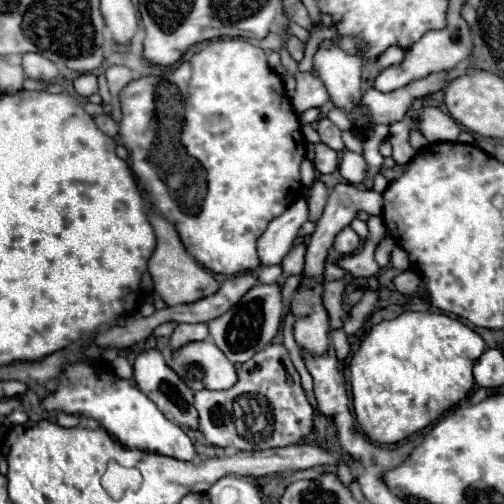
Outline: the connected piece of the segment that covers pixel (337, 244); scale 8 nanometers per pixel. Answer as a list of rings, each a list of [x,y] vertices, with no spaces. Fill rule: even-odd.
[[[345,226],[337,236],[335,236],[335,242],[333,242],[333,248],[339,256],[347,256],[351,252],[355,252],[359,248],[361,240],[359,236],[355,234],[355,230],[351,226]]]

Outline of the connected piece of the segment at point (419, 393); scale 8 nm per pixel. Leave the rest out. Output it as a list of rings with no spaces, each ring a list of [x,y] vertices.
[[[403,312],[401,316],[393,318],[393,320],[383,320],[379,324],[375,324],[367,336],[361,340],[361,346],[359,350],[353,354],[351,362],[349,362],[349,370],[351,370],[351,394],[353,394],[353,410],[355,410],[355,418],[361,426],[361,430],[373,440],[373,442],[379,442],[379,444],[397,444],[405,438],[409,438],[411,434],[431,426],[437,418],[441,418],[447,410],[451,410],[453,406],[457,406],[461,400],[465,400],[471,392],[471,388],[475,386],[473,382],[473,366],[475,362],[479,360],[479,356],[485,352],[485,342],[483,338],[473,332],[469,326],[465,326],[463,322],[455,320],[455,318],[449,318],[445,314],[435,314],[435,312]]]

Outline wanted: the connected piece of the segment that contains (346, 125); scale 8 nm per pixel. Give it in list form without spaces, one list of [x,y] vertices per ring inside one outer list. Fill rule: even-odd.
[[[339,108],[329,110],[327,118],[329,118],[329,120],[331,120],[331,122],[337,126],[337,128],[341,128],[341,130],[351,130],[351,128],[353,128],[353,124],[351,124],[349,116],[347,116],[343,110],[339,110]]]

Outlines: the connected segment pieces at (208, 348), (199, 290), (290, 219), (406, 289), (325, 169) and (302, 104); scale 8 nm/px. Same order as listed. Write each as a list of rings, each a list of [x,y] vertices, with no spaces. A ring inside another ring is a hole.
[[[213,342],[187,344],[165,356],[169,366],[195,392],[227,390],[237,382],[235,366]]]
[[[149,214],[149,220],[157,234],[157,248],[149,260],[149,272],[155,282],[155,292],[165,300],[167,306],[193,304],[201,298],[207,298],[219,290],[219,282],[183,248],[173,224],[169,224],[161,214]]]
[[[301,198],[289,206],[281,216],[271,220],[267,230],[257,240],[257,254],[261,266],[281,264],[285,254],[291,250],[299,228],[307,220],[307,202]]]
[[[405,270],[399,276],[393,278],[393,286],[397,292],[401,292],[403,296],[415,296],[421,284],[421,276],[415,270]]]
[[[315,144],[315,160],[313,160],[313,164],[315,164],[315,170],[319,174],[331,174],[339,166],[339,156],[329,146]]]
[[[297,72],[295,82],[297,88],[293,96],[293,108],[297,114],[315,106],[323,106],[329,100],[325,84],[319,78],[315,78],[311,72]]]

